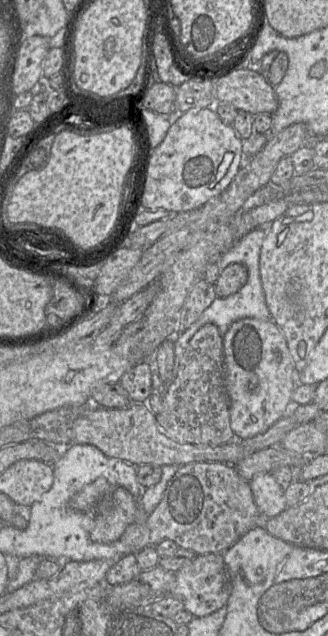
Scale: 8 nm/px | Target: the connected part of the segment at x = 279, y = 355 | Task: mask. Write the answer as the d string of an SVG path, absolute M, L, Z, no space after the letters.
M272 320L234 322L223 335L223 352L230 426L237 440L249 439L265 432L294 407L294 362L284 334Z

